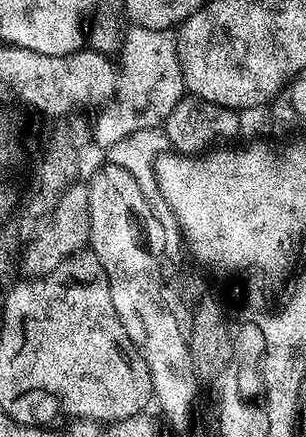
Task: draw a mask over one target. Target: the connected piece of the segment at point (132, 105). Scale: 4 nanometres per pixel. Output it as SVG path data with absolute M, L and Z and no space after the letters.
M138 24L129 26L124 36L120 52L122 71L115 70L112 74L112 95L110 102L99 110L99 115L93 120L93 142L106 151L110 146L127 141L134 131L161 128L170 112L186 95L184 87L184 72L181 69L180 52L177 51L179 38L173 30L142 27Z

